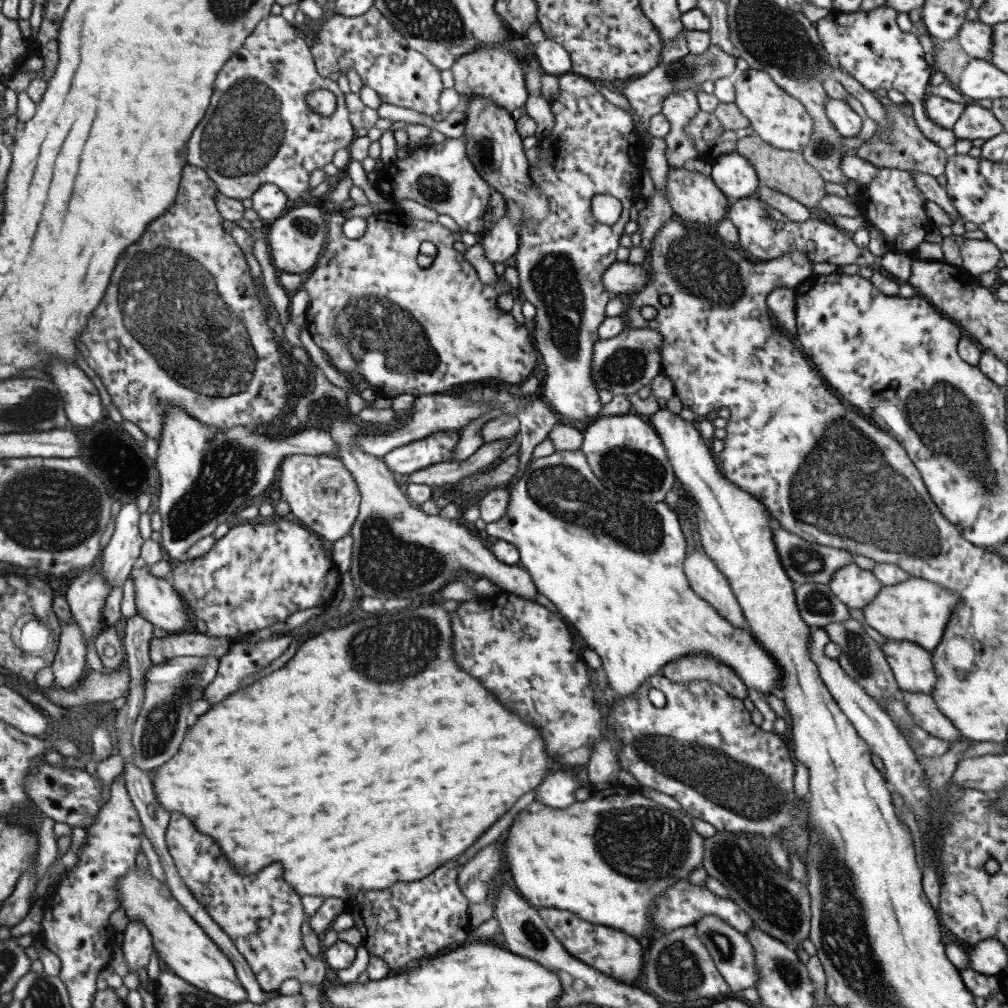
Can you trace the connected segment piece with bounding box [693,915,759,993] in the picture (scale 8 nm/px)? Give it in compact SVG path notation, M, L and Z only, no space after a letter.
M704 915L693 925L698 938L702 941L702 944L705 944L710 956L713 958L716 968L728 983L729 990L739 993L745 988L755 988L759 979L759 972L757 966L755 966L755 952L752 944L747 939L747 935L716 915Z

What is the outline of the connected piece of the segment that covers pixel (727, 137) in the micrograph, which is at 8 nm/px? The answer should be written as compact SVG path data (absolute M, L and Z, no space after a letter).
M698 110L690 125L684 128L694 148L698 150L698 160L714 166L716 160L724 154L736 151L737 138L735 131L726 131L717 117Z

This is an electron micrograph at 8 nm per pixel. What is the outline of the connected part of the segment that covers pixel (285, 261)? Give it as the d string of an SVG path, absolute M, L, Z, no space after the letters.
M304 205L278 218L265 235L275 268L282 273L300 274L312 270L324 251L328 215L318 207Z

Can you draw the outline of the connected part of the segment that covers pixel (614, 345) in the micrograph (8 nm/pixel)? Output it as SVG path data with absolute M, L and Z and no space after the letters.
M651 328L624 329L620 334L612 338L600 339L594 343L592 354L591 373L598 390L611 390L614 395L634 394L642 386L651 383L661 372L663 336L657 330Z

